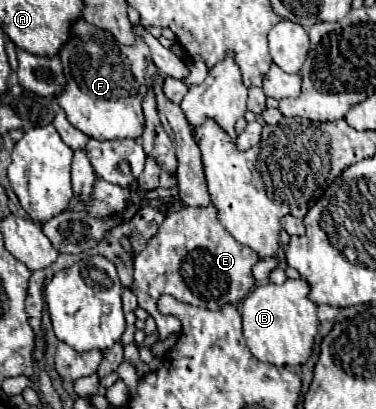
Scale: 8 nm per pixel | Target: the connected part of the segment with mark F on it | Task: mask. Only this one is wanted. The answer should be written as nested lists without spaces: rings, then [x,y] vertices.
[[[82,17],[72,21],[70,39],[58,53],[68,83],[54,97],[64,109],[68,121],[98,141],[106,139],[138,139],[144,131],[142,97],[146,95],[146,67],[150,49],[142,37],[132,45],[118,43],[108,31],[86,23]]]

